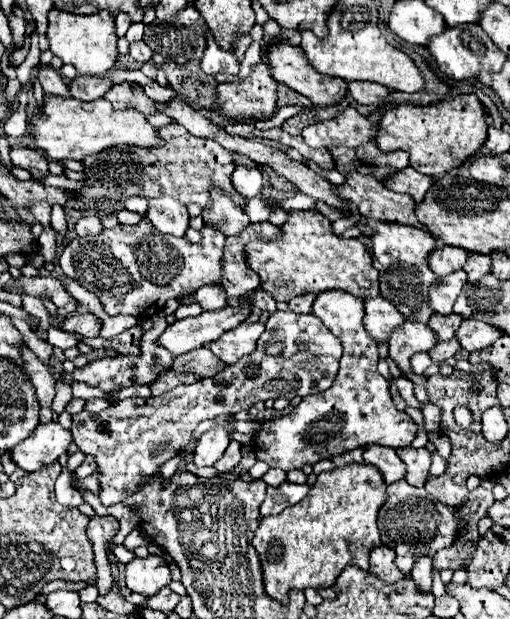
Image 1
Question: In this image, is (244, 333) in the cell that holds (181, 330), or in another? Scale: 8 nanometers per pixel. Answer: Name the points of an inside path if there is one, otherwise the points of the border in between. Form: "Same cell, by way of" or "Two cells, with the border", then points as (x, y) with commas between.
Two cells, with the border (204, 347), (204, 345), (211, 343), (213, 340), (218, 340), (219, 336), (223, 335), (223, 332), (232, 330), (239, 326), (239, 324), (247, 321)

